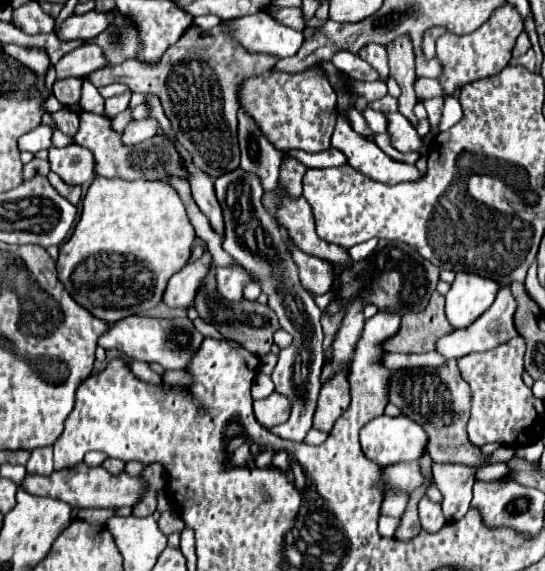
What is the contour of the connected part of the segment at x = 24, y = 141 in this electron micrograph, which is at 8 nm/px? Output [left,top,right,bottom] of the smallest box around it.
[18,126,52,154]

